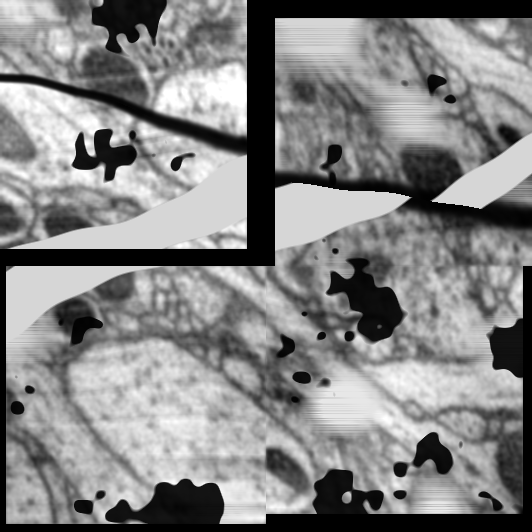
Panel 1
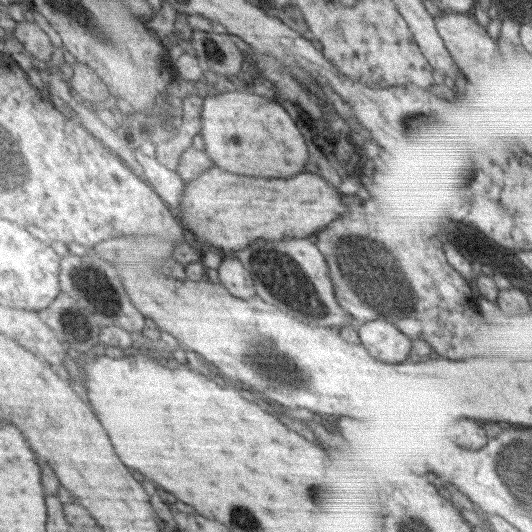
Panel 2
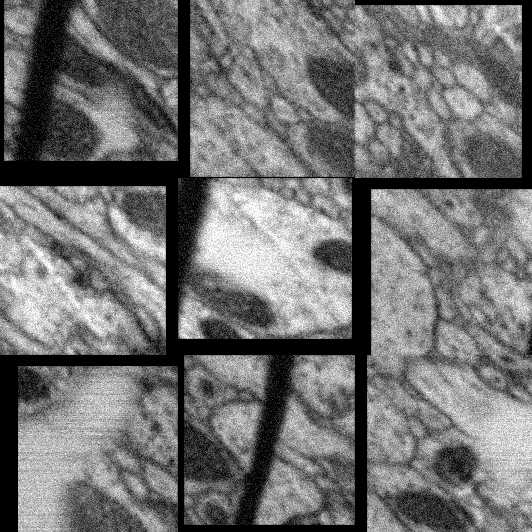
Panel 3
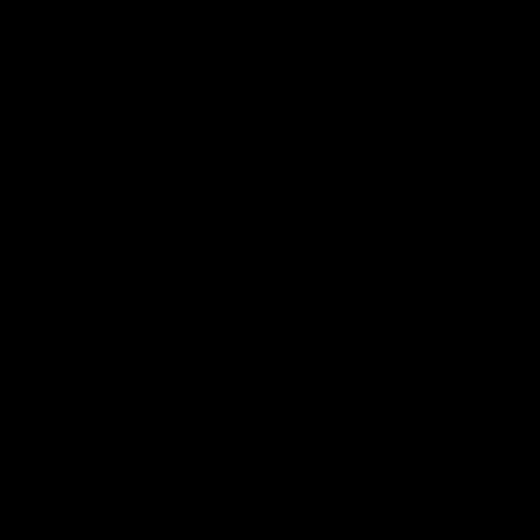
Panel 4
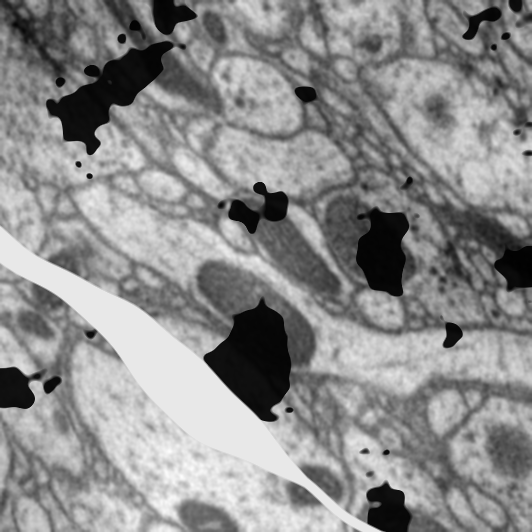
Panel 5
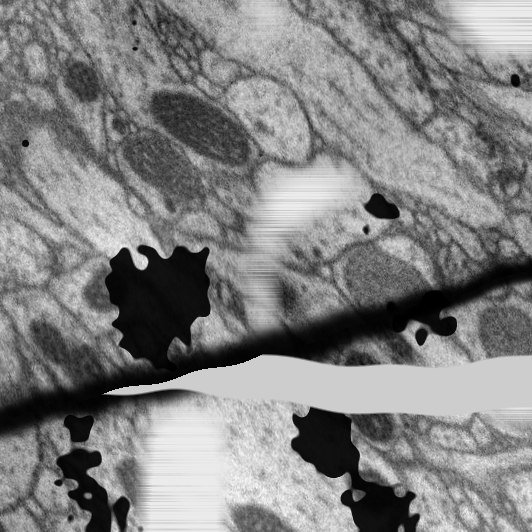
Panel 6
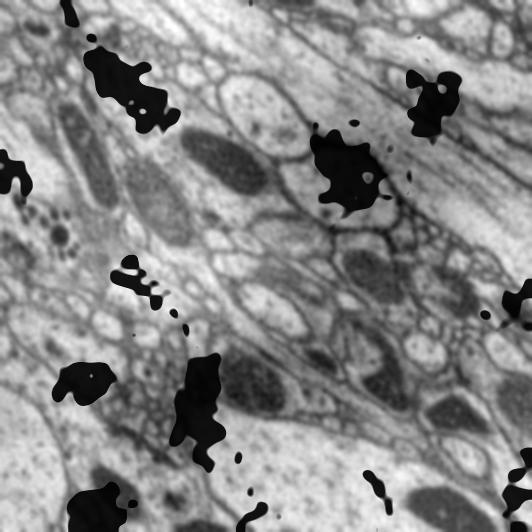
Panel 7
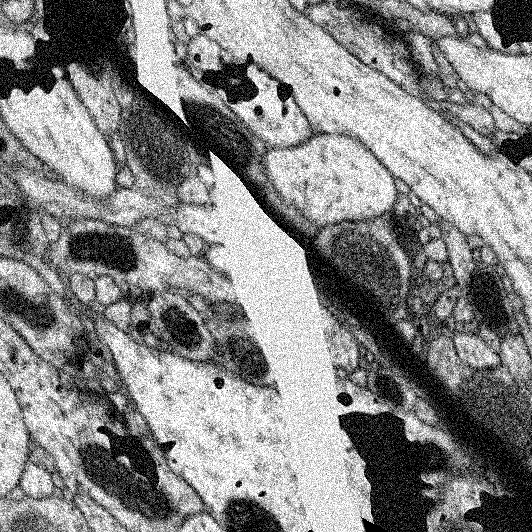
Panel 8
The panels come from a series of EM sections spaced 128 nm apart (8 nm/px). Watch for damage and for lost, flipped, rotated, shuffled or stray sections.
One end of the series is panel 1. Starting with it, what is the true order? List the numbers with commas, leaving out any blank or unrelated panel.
1, 2, 5, 3, 6, 8, 7

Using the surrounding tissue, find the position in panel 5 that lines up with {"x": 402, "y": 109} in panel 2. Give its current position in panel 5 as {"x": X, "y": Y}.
{"x": 403, "y": 74}

